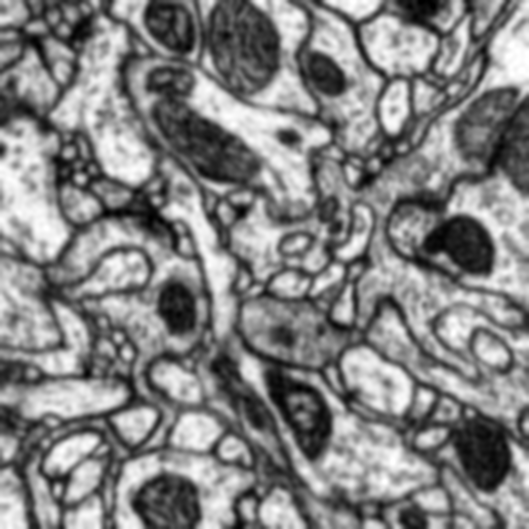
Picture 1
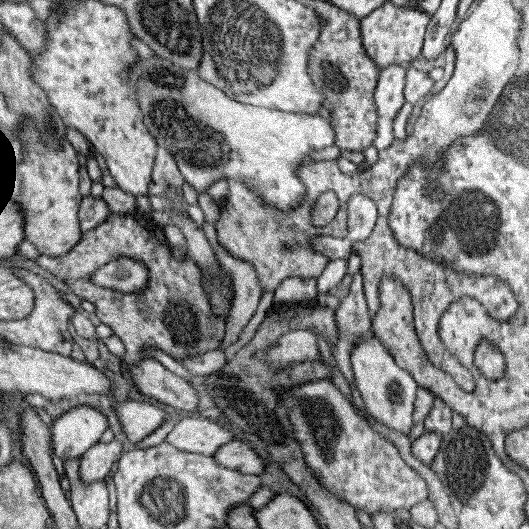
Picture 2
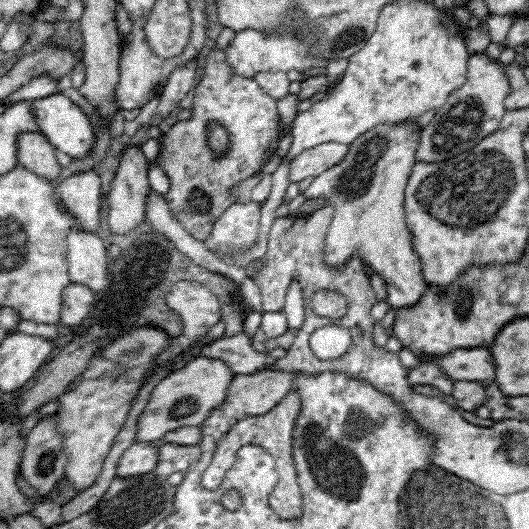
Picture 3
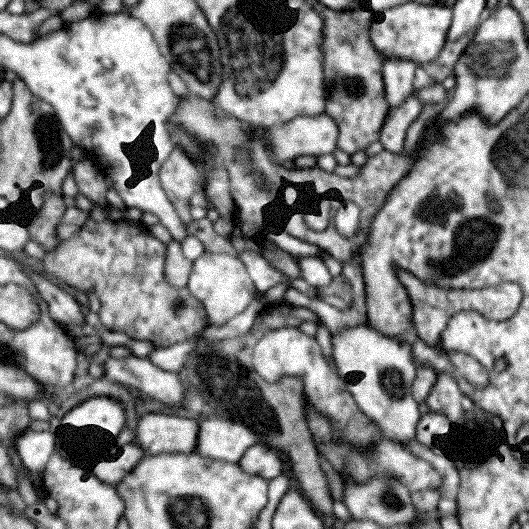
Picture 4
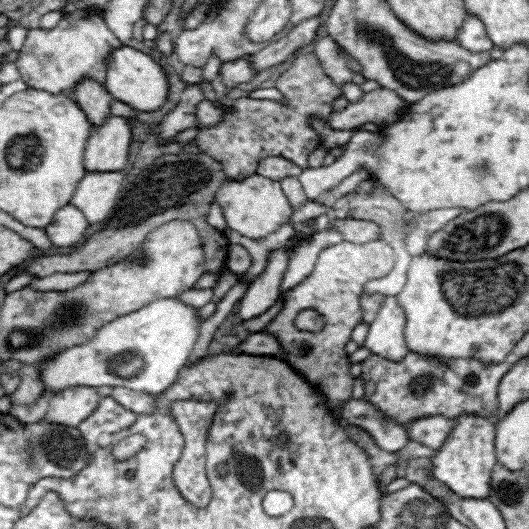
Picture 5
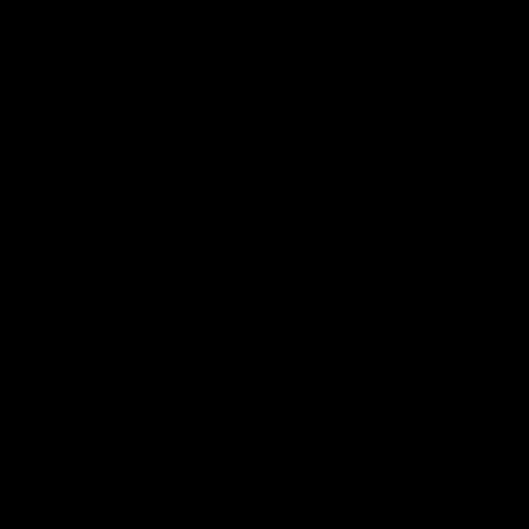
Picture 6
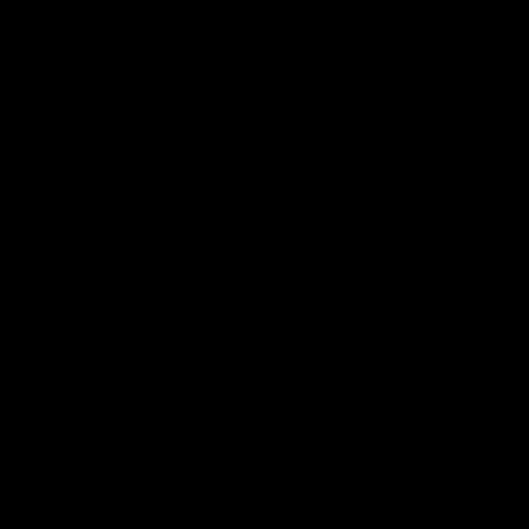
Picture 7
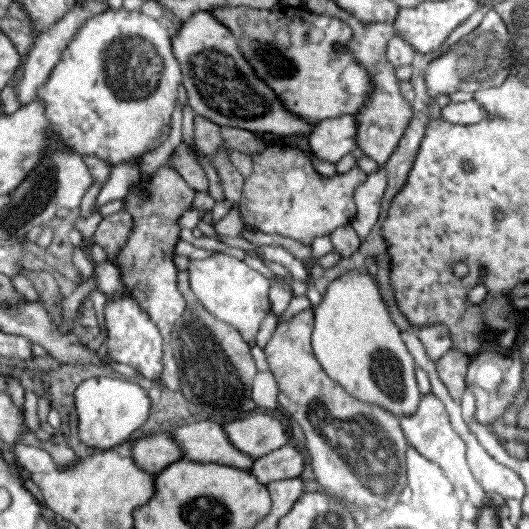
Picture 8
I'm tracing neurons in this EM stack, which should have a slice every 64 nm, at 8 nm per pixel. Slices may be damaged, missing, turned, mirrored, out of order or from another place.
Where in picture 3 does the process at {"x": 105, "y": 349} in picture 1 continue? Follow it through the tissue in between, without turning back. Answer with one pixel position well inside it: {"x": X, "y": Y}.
{"x": 181, "y": 81}

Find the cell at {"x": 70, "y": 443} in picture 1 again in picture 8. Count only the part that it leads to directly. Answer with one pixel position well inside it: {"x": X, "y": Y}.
{"x": 110, "y": 409}

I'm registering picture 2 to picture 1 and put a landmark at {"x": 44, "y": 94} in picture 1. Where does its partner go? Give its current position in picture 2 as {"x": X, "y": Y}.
{"x": 32, "y": 75}

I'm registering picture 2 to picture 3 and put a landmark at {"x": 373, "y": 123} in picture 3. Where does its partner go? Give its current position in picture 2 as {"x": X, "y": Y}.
{"x": 143, "y": 114}

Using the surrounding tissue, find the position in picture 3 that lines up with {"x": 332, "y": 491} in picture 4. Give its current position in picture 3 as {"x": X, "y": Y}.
{"x": 55, "y": 393}

